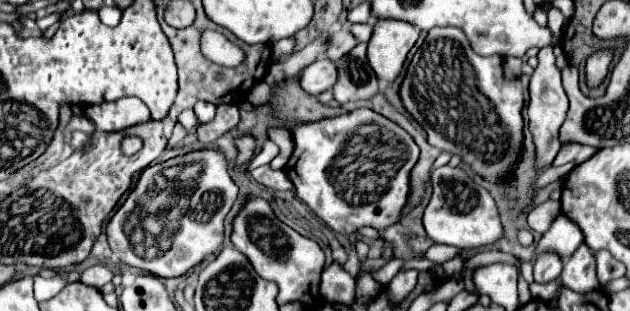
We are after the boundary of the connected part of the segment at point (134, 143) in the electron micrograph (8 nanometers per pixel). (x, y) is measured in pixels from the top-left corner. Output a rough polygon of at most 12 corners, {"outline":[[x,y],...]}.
{"outline":[[125,137],[121,151],[133,155],[141,149],[143,141],[139,137]]}

